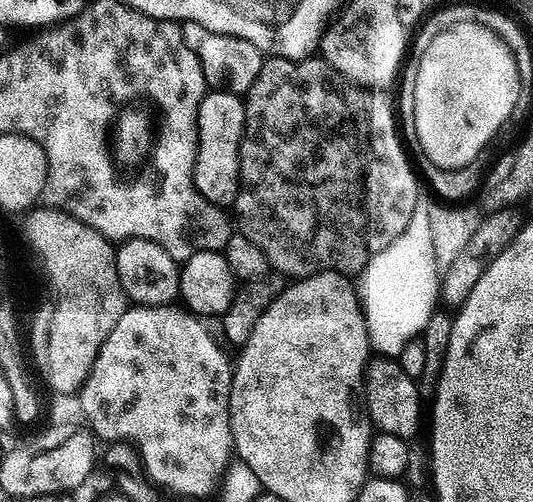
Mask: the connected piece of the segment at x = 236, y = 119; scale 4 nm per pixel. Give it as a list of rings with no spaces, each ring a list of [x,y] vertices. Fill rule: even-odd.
[[[206,92],[197,112],[197,154],[193,185],[212,205],[232,206],[241,187],[241,136],[245,130],[245,103],[238,94]]]

